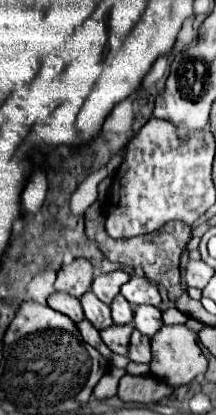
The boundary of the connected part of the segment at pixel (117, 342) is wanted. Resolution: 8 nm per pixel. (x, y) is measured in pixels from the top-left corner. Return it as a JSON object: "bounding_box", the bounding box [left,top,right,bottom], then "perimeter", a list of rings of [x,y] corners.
{"bounding_box":[101,323,133,355],"perimeter":[[[127,323],[125,327],[111,325],[111,327],[107,327],[105,331],[101,331],[101,339],[103,339],[103,343],[105,343],[113,353],[125,355],[125,353],[127,353],[127,345],[129,345],[129,337],[131,337],[131,331],[133,331],[133,323]]]}

